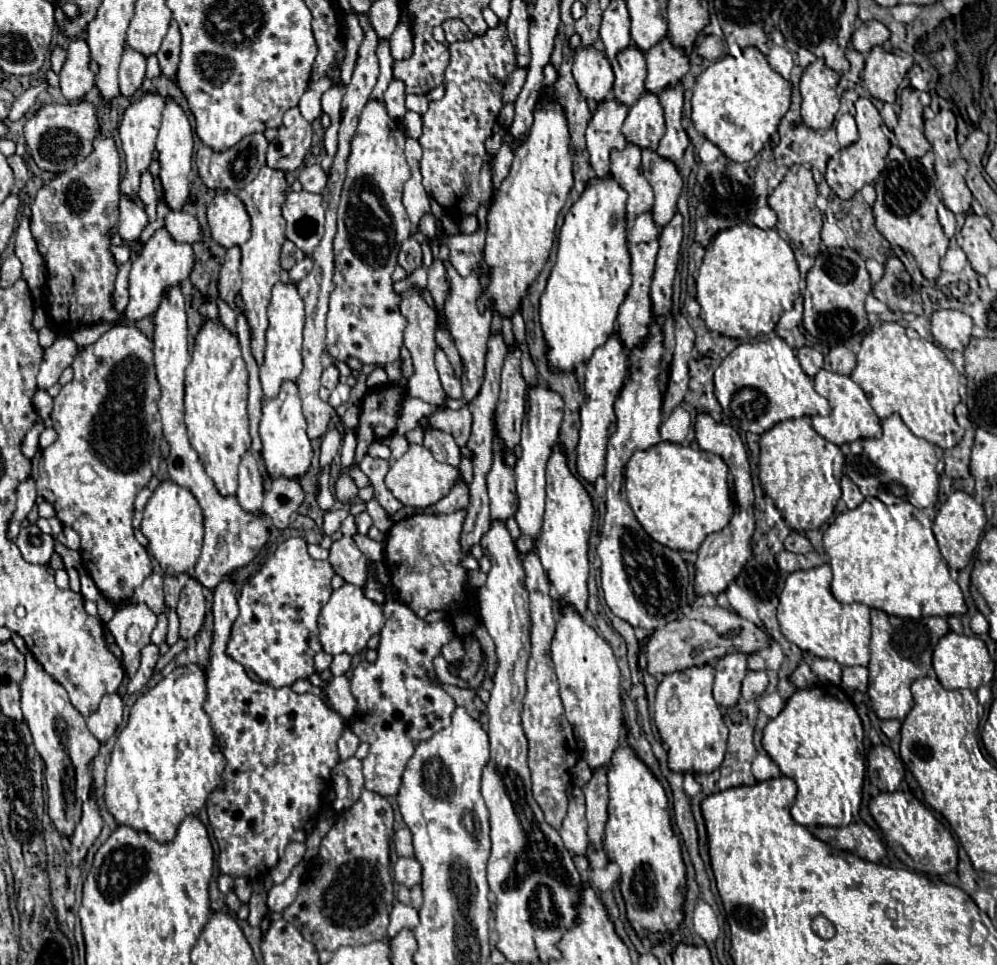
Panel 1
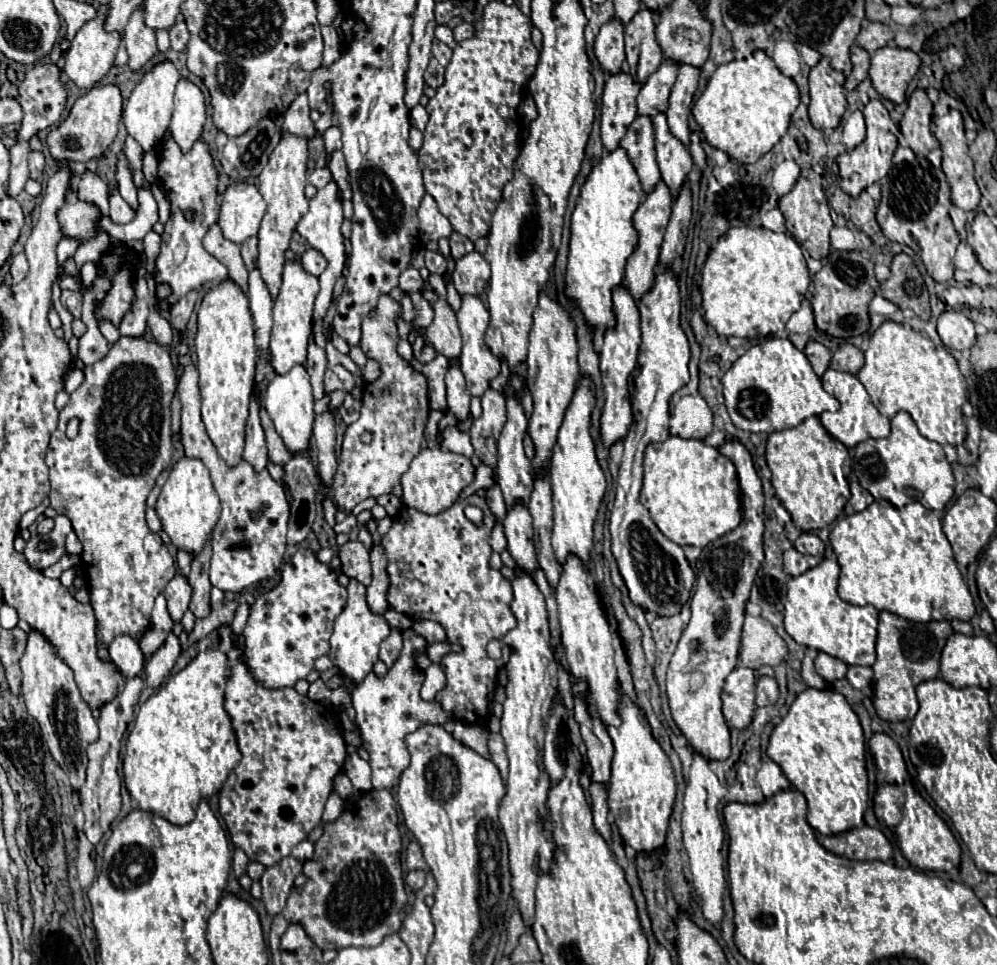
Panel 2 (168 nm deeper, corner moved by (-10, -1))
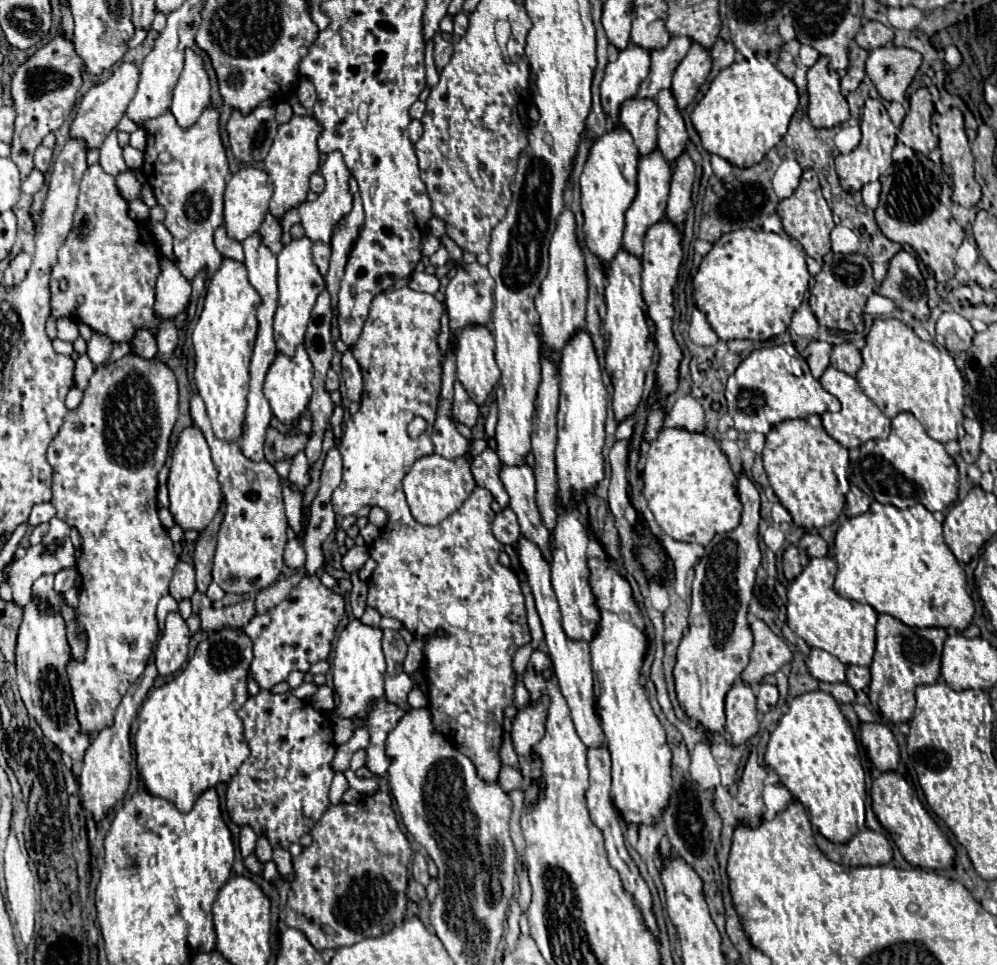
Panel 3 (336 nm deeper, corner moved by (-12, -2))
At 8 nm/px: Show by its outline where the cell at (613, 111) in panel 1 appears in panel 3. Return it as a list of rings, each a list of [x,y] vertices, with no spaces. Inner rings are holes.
[[[628,45],[624,51],[618,53],[618,59],[614,63],[608,63],[604,79],[600,83],[600,95],[602,95],[602,107],[606,115],[618,125],[620,107],[636,97],[636,91],[640,83],[650,73],[650,55],[648,51]]]

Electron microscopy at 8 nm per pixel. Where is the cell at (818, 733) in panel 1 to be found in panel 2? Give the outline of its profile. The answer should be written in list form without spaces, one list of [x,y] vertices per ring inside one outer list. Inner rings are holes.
[[[806,688],[788,708],[788,714],[772,730],[770,744],[766,752],[790,780],[790,784],[806,796],[808,802],[808,824],[824,836],[834,836],[864,823],[864,814],[868,806],[868,776],[864,766],[864,734],[858,722],[858,716],[846,702],[846,698],[832,690]]]

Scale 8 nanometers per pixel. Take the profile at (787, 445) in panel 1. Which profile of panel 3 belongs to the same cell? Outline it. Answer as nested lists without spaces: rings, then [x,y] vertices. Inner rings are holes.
[[[810,415],[806,419],[788,419],[772,427],[772,431],[766,435],[762,459],[770,487],[798,527],[820,529],[832,525],[838,519],[851,487],[848,479],[849,452],[824,431],[820,415]]]

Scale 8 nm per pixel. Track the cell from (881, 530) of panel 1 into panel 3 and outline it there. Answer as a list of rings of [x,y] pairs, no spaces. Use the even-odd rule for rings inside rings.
[[[874,501],[868,513],[846,519],[836,531],[834,559],[838,563],[834,589],[844,599],[872,605],[878,613],[888,613],[910,627],[966,629],[972,621],[974,603],[966,591],[964,569],[944,541],[942,522],[920,503],[902,511]]]

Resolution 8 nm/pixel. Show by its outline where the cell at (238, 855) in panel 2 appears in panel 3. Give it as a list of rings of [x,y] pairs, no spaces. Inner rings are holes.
[[[242,827],[242,831],[240,831],[240,841],[238,841],[242,857],[248,857],[248,855],[254,853],[256,839],[258,839],[258,837],[256,837],[256,833],[254,833],[250,827]]]

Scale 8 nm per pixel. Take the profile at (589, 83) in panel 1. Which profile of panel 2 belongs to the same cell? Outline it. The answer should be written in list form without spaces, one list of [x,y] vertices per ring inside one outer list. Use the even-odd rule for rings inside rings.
[[[612,18],[610,22],[606,22],[594,42],[594,52],[596,58],[600,62],[600,66],[610,72],[616,74],[622,70],[622,62],[626,60],[624,54],[624,26],[618,18]]]

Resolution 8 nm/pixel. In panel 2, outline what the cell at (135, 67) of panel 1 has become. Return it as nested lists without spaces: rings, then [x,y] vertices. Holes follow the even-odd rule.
[[[140,4],[128,24],[126,24],[126,32],[124,32],[124,44],[128,48],[128,64],[132,70],[140,70],[154,54],[156,54],[156,32],[152,28],[146,28],[144,20],[142,20],[142,8],[144,4]]]

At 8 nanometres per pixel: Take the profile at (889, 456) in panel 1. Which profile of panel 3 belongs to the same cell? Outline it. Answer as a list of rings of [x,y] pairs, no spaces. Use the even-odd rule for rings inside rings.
[[[900,413],[892,419],[888,439],[860,445],[860,465],[862,477],[878,503],[890,503],[898,509],[906,509],[918,501],[934,513],[946,511],[958,497],[958,469],[954,459],[946,453],[942,443],[926,435],[924,427],[912,413]]]

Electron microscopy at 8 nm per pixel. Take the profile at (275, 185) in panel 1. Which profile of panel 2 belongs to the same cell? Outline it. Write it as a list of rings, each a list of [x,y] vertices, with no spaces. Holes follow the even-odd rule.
[[[282,136],[274,152],[270,154],[268,166],[258,176],[258,188],[264,200],[268,202],[266,216],[260,224],[258,232],[258,268],[260,274],[272,294],[272,298],[278,296],[278,288],[282,284],[282,268],[284,268],[284,252],[290,244],[292,232],[296,230],[298,220],[302,214],[308,212],[308,200],[304,196],[306,188],[306,162],[308,162],[308,140],[302,136]]]

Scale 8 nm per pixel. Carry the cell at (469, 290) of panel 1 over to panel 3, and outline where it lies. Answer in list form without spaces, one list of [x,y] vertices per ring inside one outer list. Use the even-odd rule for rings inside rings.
[[[466,325],[456,353],[456,377],[476,405],[482,405],[500,379],[494,361],[494,337],[486,325]]]

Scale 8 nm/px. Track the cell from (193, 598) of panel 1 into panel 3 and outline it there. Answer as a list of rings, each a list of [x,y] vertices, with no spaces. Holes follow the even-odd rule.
[[[222,509],[218,511],[218,515],[212,519],[212,523],[200,533],[196,547],[194,547],[194,569],[196,569],[196,587],[200,593],[206,593],[208,585],[212,583],[212,557],[214,557],[214,549],[216,549],[216,533],[222,521]]]

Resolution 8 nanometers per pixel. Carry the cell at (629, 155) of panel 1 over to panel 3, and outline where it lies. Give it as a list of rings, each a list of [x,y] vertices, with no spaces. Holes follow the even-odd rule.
[[[630,99],[620,109],[622,127],[634,137],[640,155],[648,155],[656,149],[656,121],[658,109],[652,99]]]

